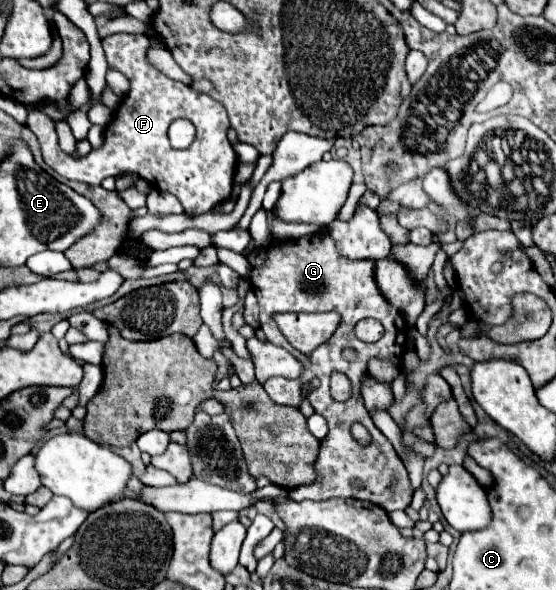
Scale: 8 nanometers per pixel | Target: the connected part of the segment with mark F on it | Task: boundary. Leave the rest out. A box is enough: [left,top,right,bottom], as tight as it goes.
[28,34,238,216]

